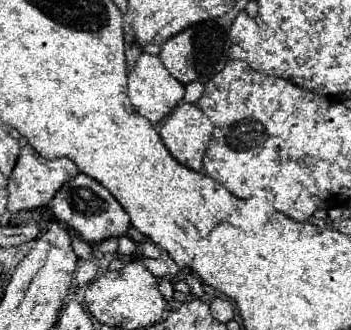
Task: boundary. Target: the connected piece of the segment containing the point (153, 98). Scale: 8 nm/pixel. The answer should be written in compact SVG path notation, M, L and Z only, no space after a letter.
M141 53L141 57L137 59L137 63L133 65L131 73L129 73L129 87L127 87L127 95L131 99L131 105L137 113L141 113L143 117L147 117L151 123L159 123L163 117L167 117L175 105L183 99L185 95L185 87L163 67L161 59L157 55L149 55L149 53Z

